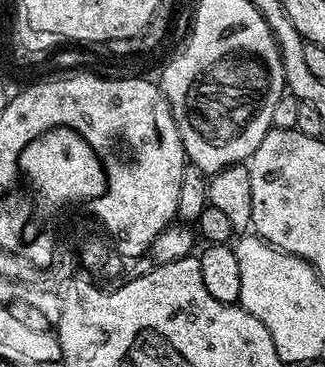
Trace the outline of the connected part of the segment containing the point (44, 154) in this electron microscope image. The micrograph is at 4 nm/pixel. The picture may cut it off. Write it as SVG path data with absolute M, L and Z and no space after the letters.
M57 127L41 134L27 144L21 153L19 170L28 179L35 190L43 196L44 200L51 203L79 204L84 197L101 196L108 189L106 178L101 178L103 172L97 165L102 159L93 160L89 152L90 143L81 134L65 127Z

